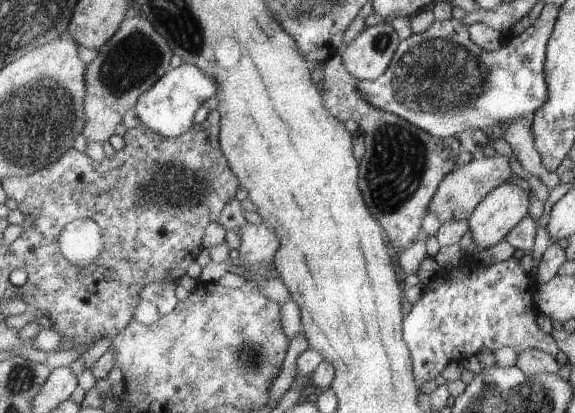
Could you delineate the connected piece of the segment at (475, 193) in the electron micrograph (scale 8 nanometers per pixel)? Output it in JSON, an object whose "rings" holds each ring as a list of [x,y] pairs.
{"rings":[[[495,154],[488,157],[474,157],[467,165],[454,170],[452,174],[445,177],[435,198],[429,205],[428,211],[435,213],[438,220],[443,223],[447,221],[468,221],[472,218],[476,208],[488,198],[489,193],[508,182],[512,175],[507,155]]]}

